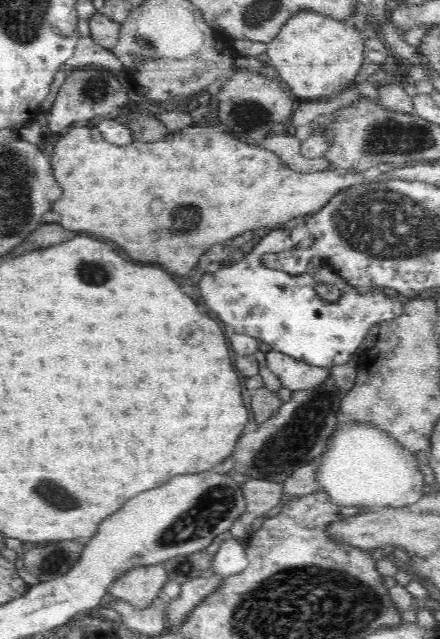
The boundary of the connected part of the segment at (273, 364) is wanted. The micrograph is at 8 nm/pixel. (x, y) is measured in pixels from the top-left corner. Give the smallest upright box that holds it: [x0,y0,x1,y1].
[266,350,331,392]

